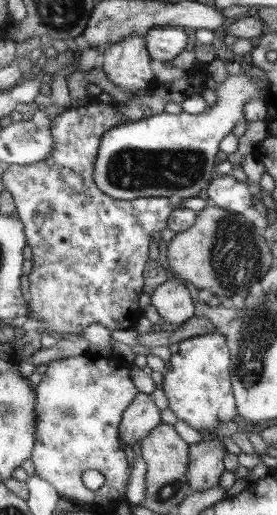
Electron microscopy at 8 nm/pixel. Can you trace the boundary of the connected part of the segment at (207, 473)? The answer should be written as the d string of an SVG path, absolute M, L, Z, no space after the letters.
M223 437L219 438L189 446L187 478L192 493L208 490L220 483L221 475L225 472L224 456L228 451L221 442Z

